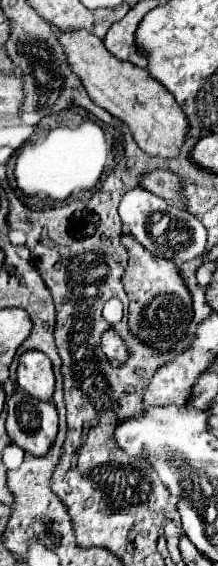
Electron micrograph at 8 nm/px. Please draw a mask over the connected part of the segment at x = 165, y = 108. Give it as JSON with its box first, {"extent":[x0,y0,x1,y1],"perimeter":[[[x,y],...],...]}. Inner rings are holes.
{"extent":[59,30,189,160],"perimeter":[[[87,30],[63,32],[59,36],[59,42],[63,44],[67,60],[87,88],[91,100],[113,116],[121,118],[133,130],[135,142],[145,154],[165,160],[179,156],[181,144],[185,144],[189,122],[167,88],[161,88],[161,84],[145,68],[129,64],[127,60],[117,60],[107,52],[103,40],[89,34]]]}

